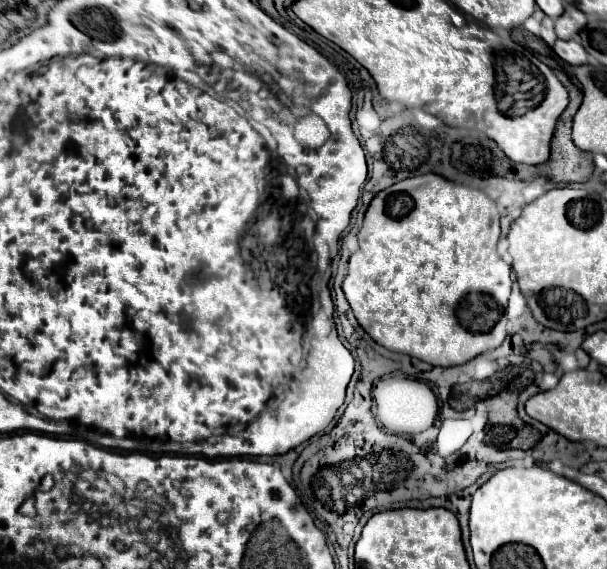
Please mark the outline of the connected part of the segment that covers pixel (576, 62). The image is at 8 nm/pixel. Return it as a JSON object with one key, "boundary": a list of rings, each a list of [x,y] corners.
{"boundary":[[[556,40],[552,50],[572,66],[580,66],[588,62],[588,52],[576,40]]]}

